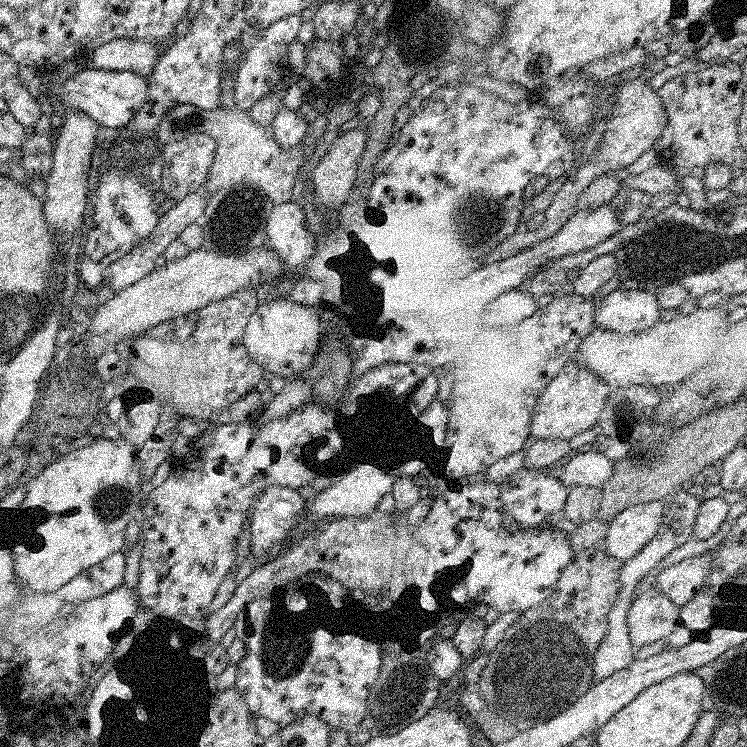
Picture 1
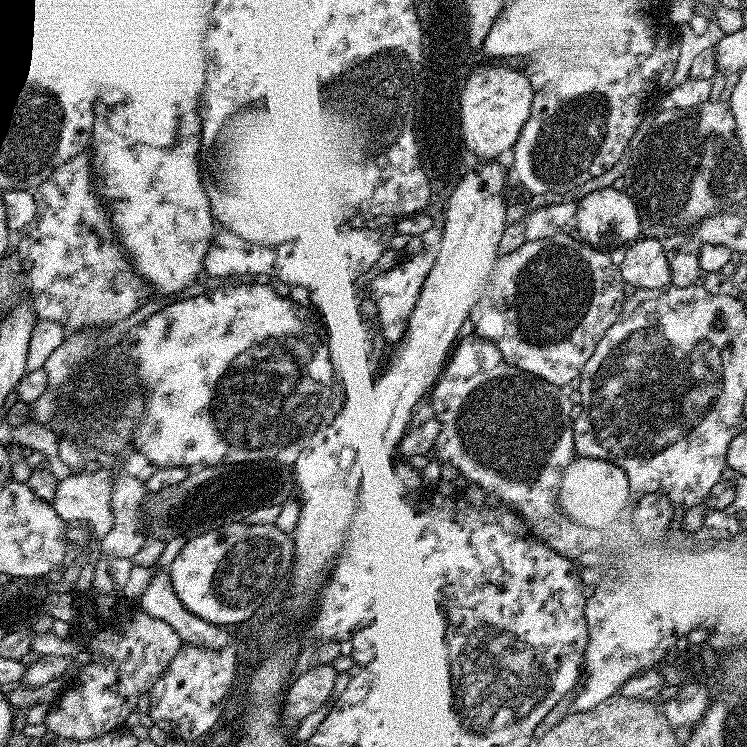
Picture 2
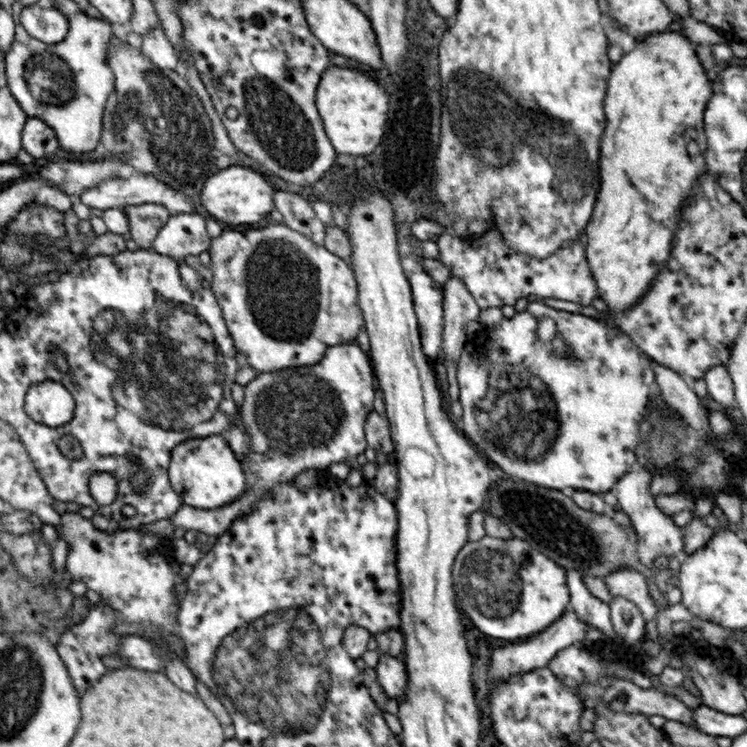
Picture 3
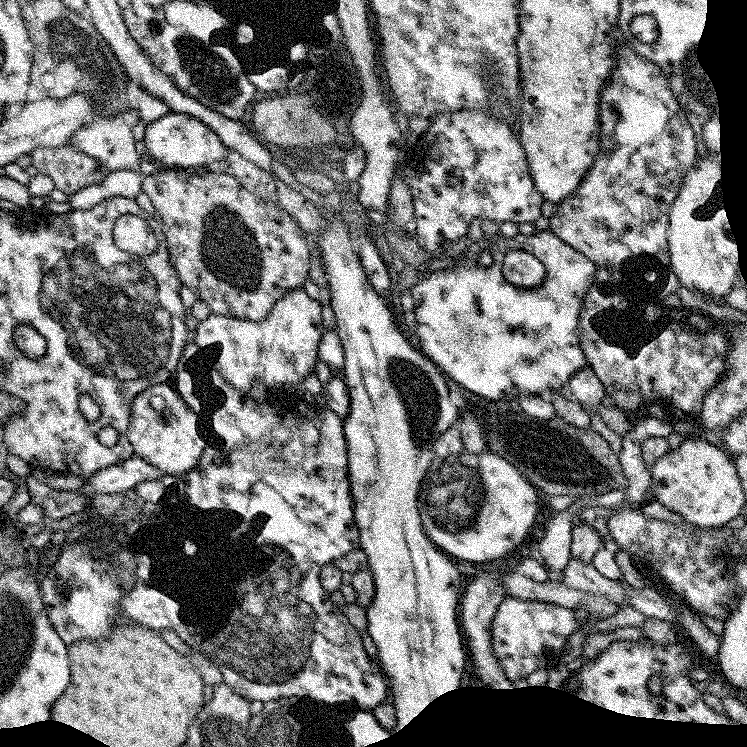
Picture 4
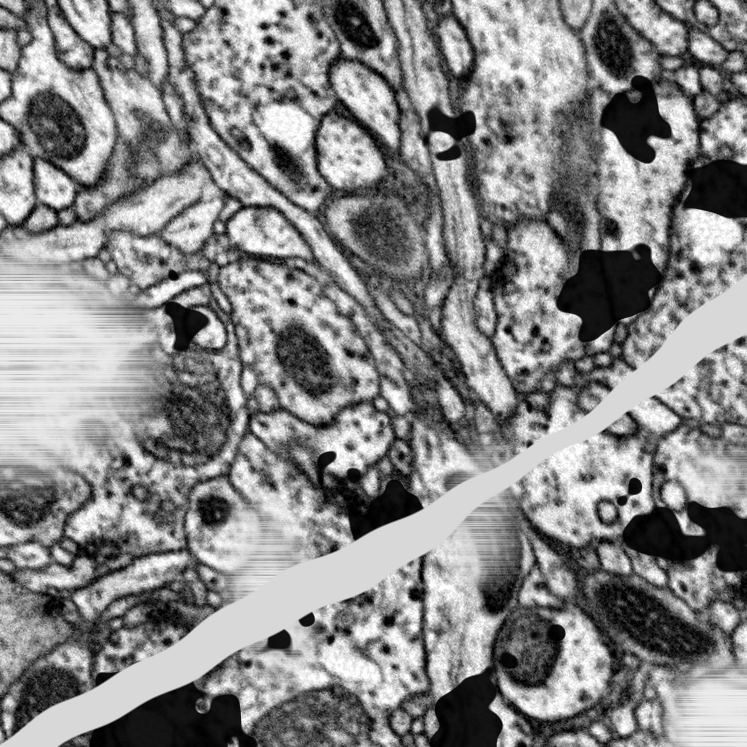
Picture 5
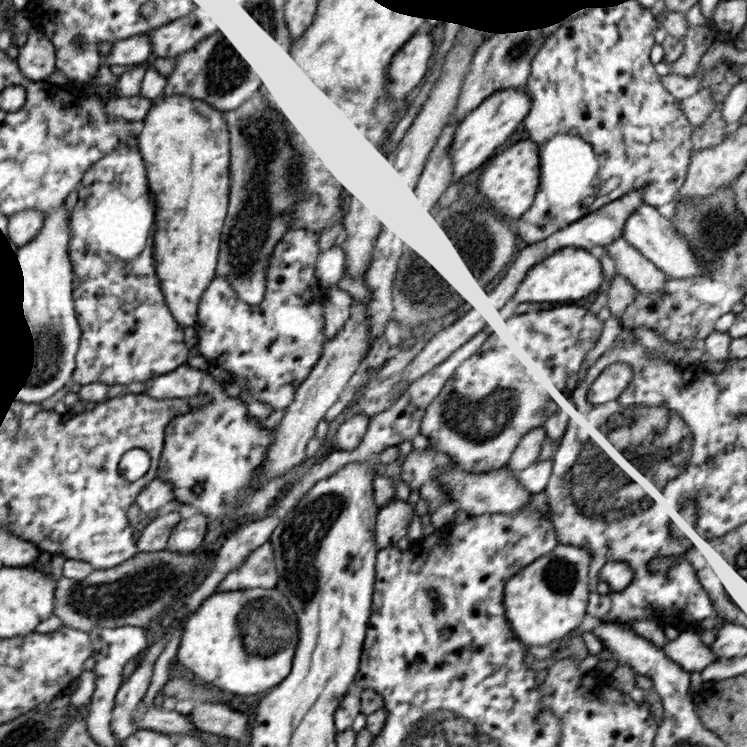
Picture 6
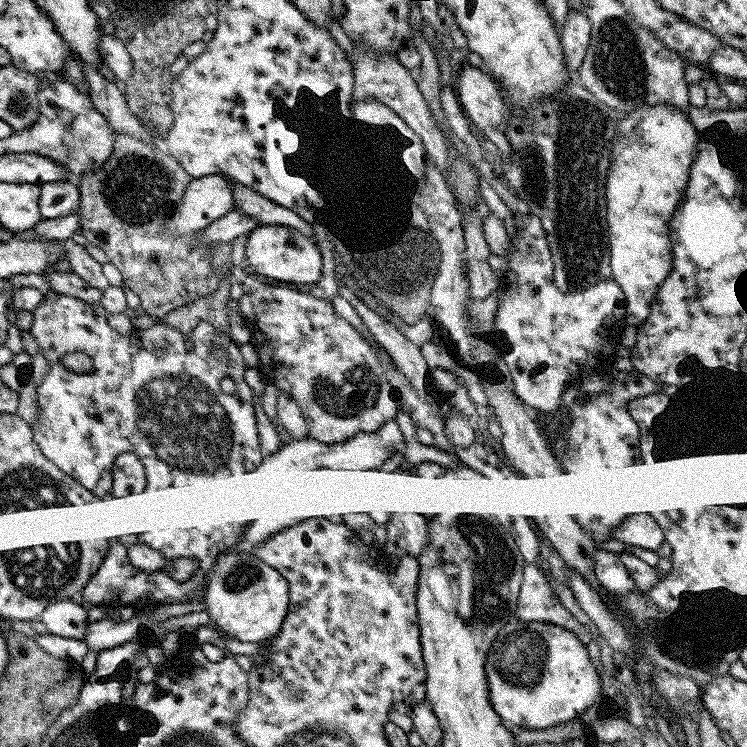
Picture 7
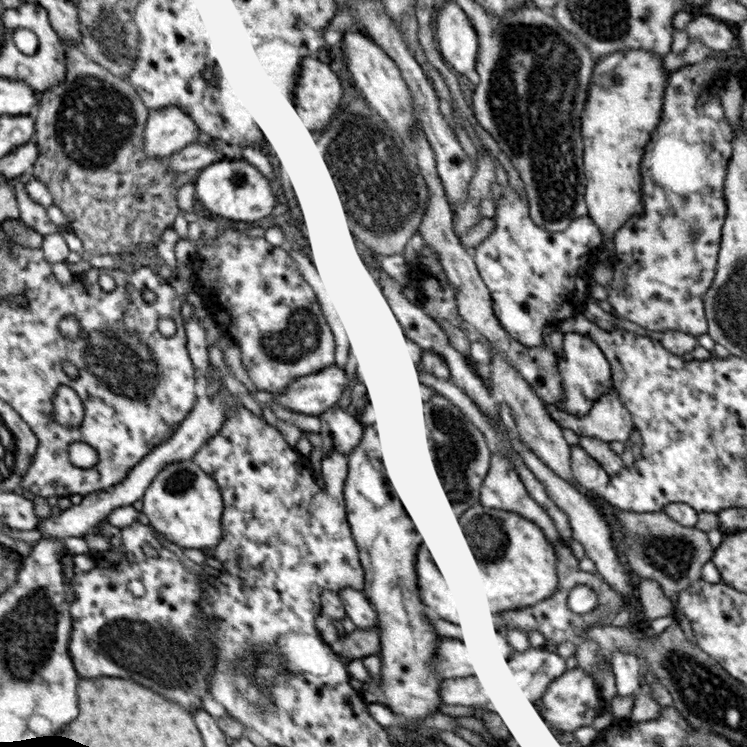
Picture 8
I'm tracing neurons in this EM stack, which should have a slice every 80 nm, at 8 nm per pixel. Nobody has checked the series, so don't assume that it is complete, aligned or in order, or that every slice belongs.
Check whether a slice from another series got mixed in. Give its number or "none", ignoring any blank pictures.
1

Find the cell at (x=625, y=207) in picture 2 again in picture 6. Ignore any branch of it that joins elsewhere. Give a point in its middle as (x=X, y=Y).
(x=571, y=274)

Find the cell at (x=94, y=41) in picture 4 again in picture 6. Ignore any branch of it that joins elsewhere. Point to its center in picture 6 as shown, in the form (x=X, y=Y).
(x=710, y=169)

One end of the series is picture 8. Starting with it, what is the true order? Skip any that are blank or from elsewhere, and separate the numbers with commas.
8, 7, 6, 5, 4, 3, 2

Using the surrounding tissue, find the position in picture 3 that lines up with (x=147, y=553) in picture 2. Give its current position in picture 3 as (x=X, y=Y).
(x=598, y=584)

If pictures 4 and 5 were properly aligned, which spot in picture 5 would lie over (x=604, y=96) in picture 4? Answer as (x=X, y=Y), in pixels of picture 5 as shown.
(x=680, y=218)

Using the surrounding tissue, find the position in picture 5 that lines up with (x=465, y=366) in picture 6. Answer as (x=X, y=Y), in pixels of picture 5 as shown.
(x=345, y=326)

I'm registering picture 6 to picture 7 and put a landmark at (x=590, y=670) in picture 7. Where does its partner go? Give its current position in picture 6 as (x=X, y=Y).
(x=198, y=633)

